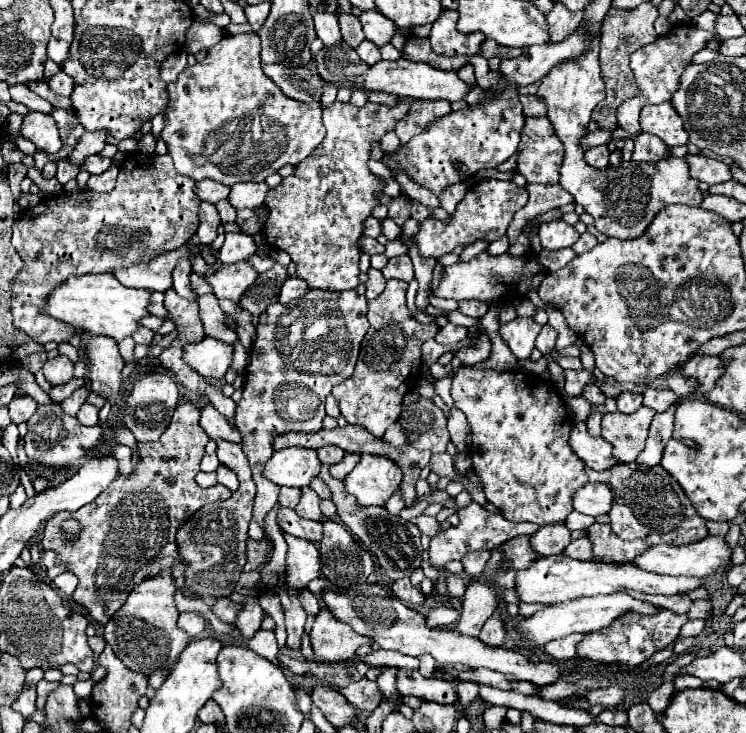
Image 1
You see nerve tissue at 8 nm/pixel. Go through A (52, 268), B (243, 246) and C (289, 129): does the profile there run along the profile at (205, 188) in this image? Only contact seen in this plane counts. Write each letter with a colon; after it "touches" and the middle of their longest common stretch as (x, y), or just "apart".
A: touches (195, 192)
B: apart
C: touches (214, 180)

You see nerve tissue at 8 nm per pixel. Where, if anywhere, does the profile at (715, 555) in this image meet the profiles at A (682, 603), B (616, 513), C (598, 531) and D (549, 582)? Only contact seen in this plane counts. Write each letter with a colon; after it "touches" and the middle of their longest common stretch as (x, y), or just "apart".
A: apart
B: touches (679, 544)
C: touches (639, 554)
D: touches (664, 574)

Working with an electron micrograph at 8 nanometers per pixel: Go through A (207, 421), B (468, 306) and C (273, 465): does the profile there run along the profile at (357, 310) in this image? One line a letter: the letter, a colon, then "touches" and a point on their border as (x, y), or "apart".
A: touches (238, 432)
B: apart
C: touches (266, 477)

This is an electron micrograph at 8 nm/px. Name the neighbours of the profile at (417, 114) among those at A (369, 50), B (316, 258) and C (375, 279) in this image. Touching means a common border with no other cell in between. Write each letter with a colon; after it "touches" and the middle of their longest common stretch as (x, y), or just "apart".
A: apart
B: touches (404, 115)
C: apart

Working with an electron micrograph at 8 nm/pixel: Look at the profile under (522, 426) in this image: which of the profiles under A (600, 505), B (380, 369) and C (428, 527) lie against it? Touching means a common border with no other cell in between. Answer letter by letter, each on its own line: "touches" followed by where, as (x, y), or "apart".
A: touches (573, 494)
B: apart
C: apart

